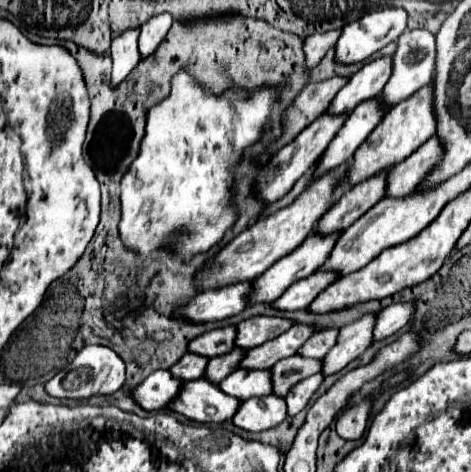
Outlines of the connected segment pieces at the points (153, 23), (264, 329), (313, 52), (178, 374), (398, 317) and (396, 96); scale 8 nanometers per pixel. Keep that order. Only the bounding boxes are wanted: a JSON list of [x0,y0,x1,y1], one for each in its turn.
[[138,14,172,58],[236,316,292,350],[304,30,340,70],[170,354,208,382],[374,304,414,342],[380,28,436,108]]

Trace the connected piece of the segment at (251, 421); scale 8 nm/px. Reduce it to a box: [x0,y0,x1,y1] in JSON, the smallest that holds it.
[232,396,286,432]

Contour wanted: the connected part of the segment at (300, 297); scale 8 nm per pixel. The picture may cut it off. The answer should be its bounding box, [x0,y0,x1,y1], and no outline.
[272,272,338,312]

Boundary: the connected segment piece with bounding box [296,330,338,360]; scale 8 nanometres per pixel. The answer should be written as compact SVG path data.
M324 330L324 332L316 332L310 340L306 340L302 344L302 350L298 350L296 354L298 356L304 356L304 358L316 358L316 360L322 360L326 356L326 352L334 346L338 338L338 330Z

